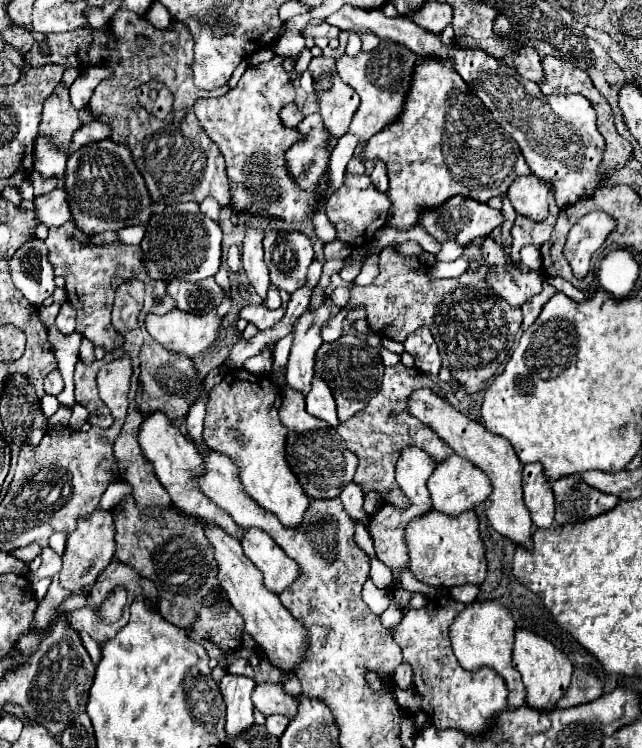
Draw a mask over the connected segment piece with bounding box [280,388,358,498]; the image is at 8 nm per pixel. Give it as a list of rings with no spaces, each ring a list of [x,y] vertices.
[[[284,388],[284,398],[280,406],[280,422],[288,428],[286,438],[286,460],[292,474],[302,484],[304,492],[310,498],[336,498],[344,490],[344,486],[352,480],[358,458],[344,448],[344,440],[340,440],[334,428],[328,428],[322,420],[310,416],[304,408],[304,396],[300,392],[292,392]]]

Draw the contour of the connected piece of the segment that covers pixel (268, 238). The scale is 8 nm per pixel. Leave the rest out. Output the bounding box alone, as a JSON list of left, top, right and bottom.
[264,230,312,294]

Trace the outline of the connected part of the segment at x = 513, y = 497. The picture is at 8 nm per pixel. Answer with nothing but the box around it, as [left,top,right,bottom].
[406,388,532,548]

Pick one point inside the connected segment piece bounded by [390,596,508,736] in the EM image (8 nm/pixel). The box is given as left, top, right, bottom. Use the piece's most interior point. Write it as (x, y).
(468, 701)

